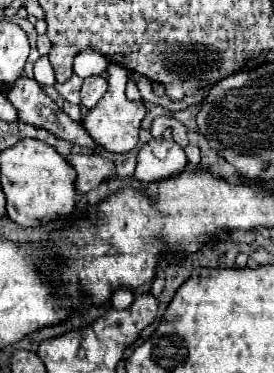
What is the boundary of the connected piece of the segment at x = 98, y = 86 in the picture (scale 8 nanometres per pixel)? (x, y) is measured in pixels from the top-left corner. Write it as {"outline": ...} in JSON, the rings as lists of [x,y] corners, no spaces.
{"outline":[[[97,75],[97,77],[89,77],[83,81],[83,87],[81,87],[81,105],[85,105],[87,109],[95,107],[97,101],[105,95],[107,91],[107,79]]]}

